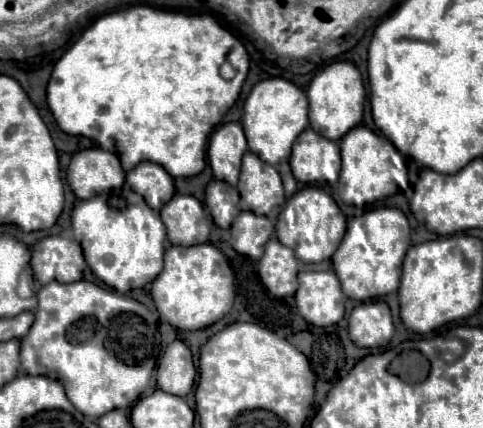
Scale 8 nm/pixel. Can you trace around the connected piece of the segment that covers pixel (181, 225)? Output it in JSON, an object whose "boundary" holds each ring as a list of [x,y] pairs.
{"boundary":[[[175,194],[175,198],[161,208],[161,220],[167,228],[169,242],[175,246],[195,246],[209,238],[209,222],[195,196]]]}

